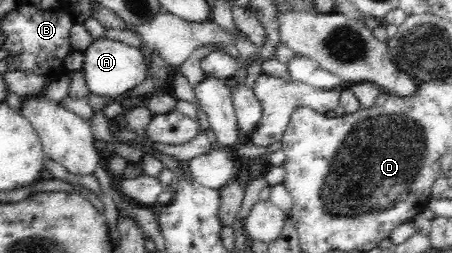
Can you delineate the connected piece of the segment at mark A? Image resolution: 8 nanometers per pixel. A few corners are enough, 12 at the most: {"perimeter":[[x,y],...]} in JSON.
{"perimeter":[[101,37],[84,50],[89,93],[116,98],[141,84],[141,49]]}

